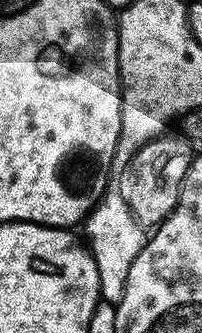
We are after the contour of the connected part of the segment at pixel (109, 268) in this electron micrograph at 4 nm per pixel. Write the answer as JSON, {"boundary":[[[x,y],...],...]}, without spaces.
{"boundary":[[[108,183],[103,196],[96,202],[95,209],[83,221],[81,231],[87,235],[85,244],[97,266],[100,297],[110,304],[119,304],[121,298],[125,298],[125,282],[129,282],[129,269],[133,267],[133,262],[137,262],[137,254],[141,254],[149,236],[143,225],[137,222],[137,218],[133,218],[133,210],[129,210],[125,198],[121,198],[118,183]]]}

